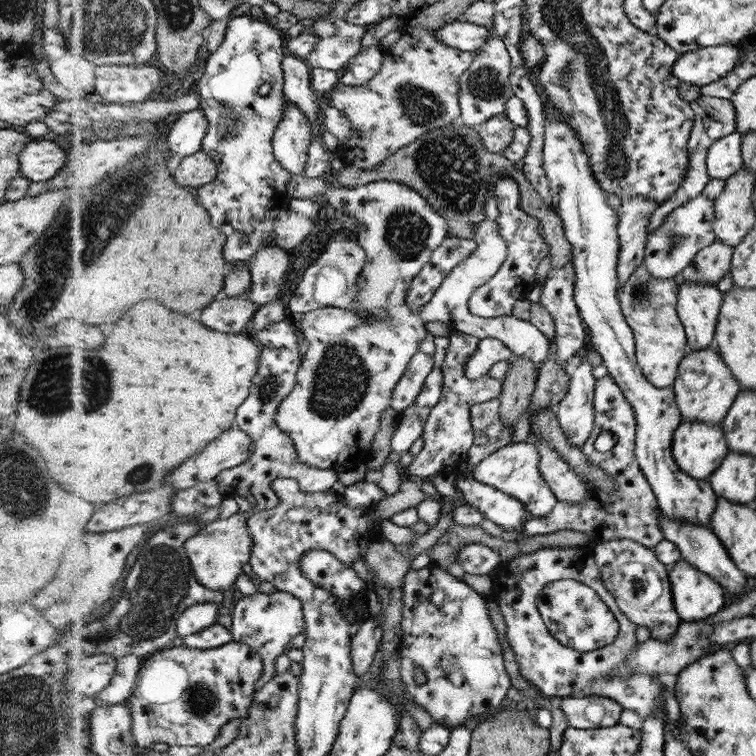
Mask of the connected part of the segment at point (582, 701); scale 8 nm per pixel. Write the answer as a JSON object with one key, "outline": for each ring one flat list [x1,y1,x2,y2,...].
{"outline":[[596,695,562,697,559,708,564,711,569,727,583,730,617,726,623,712,616,700]]}

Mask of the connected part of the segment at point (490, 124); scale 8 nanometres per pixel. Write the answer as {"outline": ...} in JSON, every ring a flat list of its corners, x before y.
{"outline":[[504,113,490,117,490,120,477,125,480,138,486,144,487,150,502,153,514,140,515,124,508,120]]}

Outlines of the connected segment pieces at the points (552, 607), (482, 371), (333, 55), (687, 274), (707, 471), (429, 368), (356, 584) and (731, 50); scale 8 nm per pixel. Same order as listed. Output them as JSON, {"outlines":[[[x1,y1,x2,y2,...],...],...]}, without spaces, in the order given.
{"outlines":[[[572,579,548,583,538,597,539,613,554,638,574,650,590,652,610,644,619,633,619,622,590,586]],[[496,338,483,339,478,348,479,350,468,362,466,369,466,374,472,380,482,378,496,363,508,361,514,355,514,352]],[[346,20,318,22,312,31,318,38,316,50,307,58,314,69,340,70,362,49,362,37,372,34,368,26,356,26]],[[716,241,700,250,680,274,683,284,717,284,730,270,733,248]],[[682,421,675,430,675,462,697,479,708,479,725,460,730,447,721,425]],[[417,353,394,389,394,400,391,401,390,408,402,412,412,405,435,370,434,356]],[[311,550,302,557,302,570,320,588,338,598,354,600,366,584,352,569,327,550]],[[741,43,723,44,720,46,707,46,692,53,680,56,675,62,673,73,680,82,704,86,720,80,741,57]]]}

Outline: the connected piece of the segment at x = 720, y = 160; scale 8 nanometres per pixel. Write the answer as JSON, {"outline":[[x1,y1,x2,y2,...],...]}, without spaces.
{"outline":[[734,130,709,146,706,164,710,179,726,180,744,168,742,138,743,135]]}

